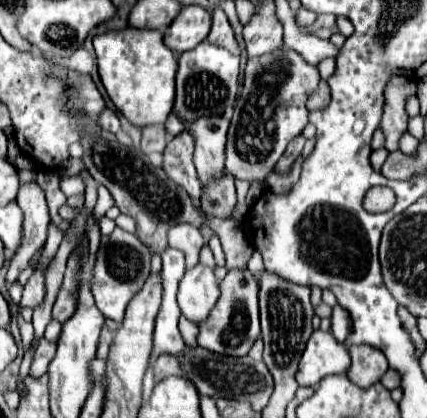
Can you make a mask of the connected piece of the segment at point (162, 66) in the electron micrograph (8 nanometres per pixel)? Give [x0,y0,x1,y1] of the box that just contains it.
[94,28,178,128]

